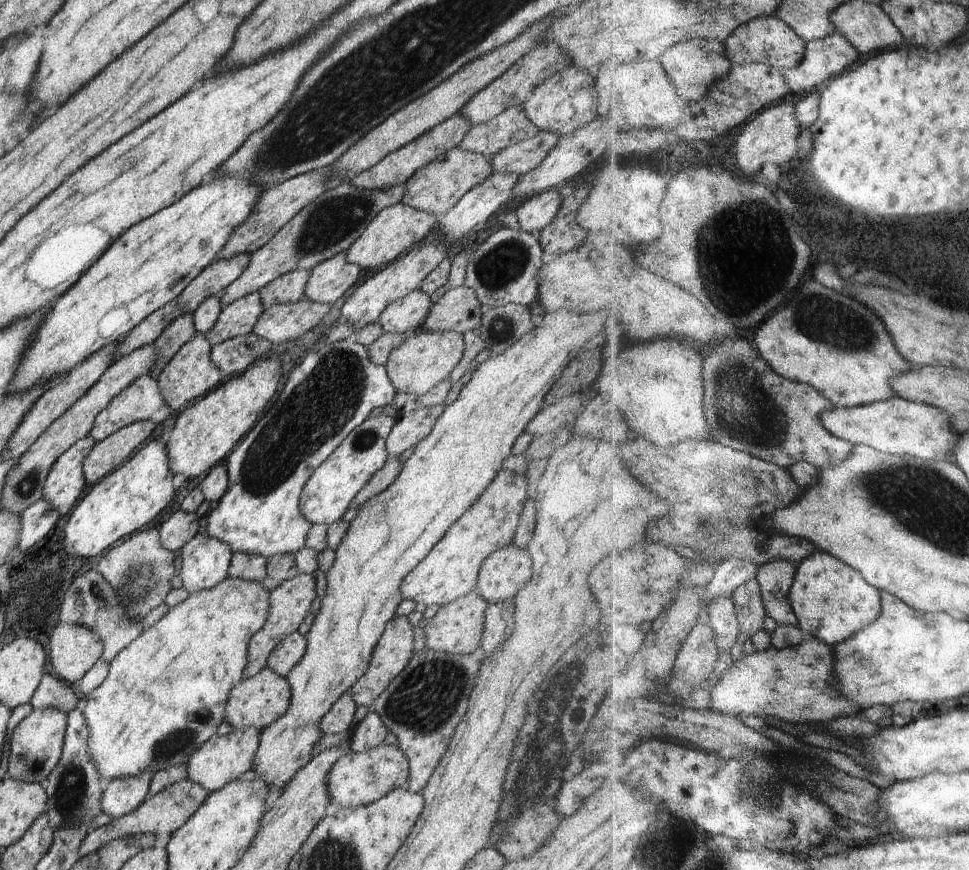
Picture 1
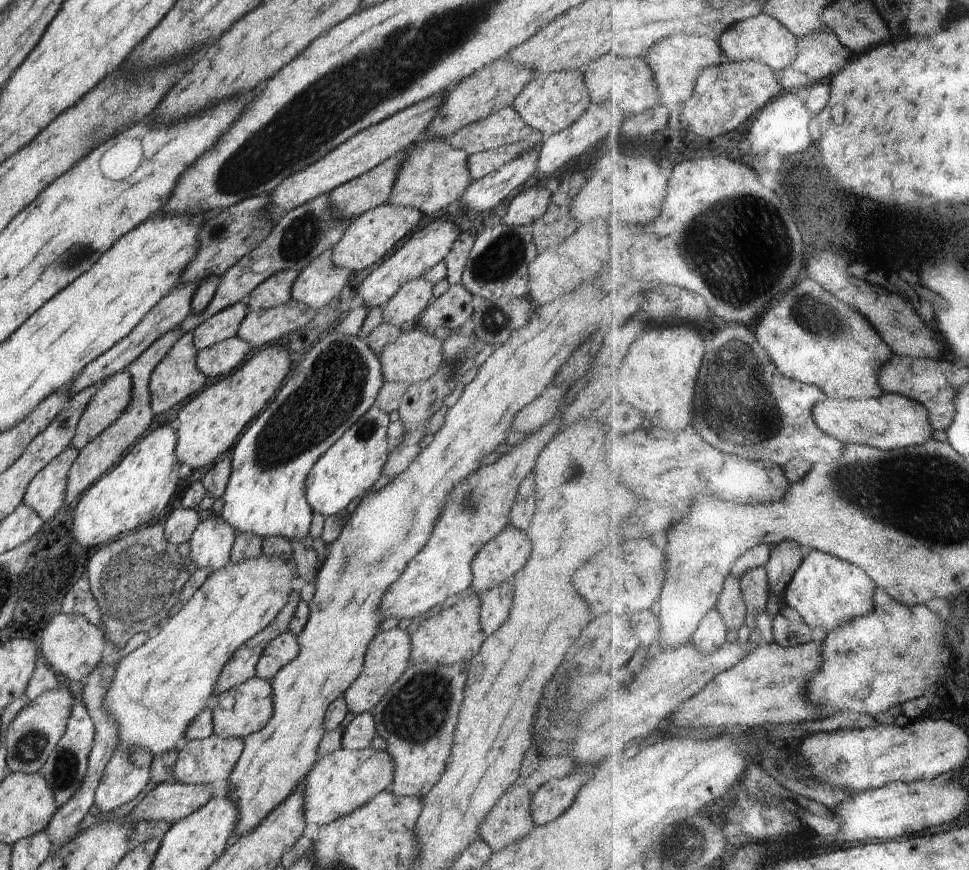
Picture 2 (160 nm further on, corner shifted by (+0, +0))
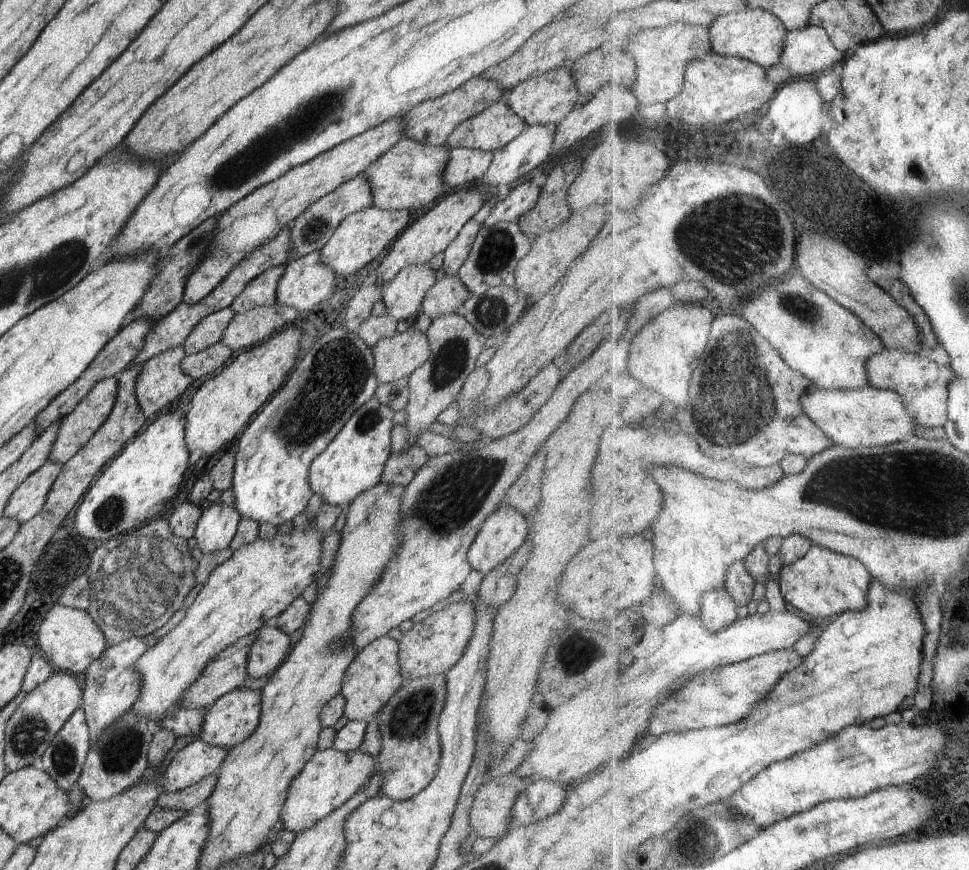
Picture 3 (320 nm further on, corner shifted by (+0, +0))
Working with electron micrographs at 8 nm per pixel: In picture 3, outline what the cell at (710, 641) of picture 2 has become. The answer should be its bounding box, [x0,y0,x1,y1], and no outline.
[702,586,739,631]

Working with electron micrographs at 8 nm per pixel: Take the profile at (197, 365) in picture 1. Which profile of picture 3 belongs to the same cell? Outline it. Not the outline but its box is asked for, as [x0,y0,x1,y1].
[134,346,195,418]

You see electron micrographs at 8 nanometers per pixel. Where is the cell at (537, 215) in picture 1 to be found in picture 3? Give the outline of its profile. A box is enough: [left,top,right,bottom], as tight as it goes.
[484,181,540,227]

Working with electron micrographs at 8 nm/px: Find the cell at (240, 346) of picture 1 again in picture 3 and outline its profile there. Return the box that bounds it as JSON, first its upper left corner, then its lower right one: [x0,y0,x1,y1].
[182,343,232,381]

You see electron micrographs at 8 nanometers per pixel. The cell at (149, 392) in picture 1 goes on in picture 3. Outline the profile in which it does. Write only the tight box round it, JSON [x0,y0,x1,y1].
[48,377,118,465]

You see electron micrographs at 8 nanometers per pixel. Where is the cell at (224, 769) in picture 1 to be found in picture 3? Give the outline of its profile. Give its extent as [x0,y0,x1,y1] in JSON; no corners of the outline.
[163,740,226,792]

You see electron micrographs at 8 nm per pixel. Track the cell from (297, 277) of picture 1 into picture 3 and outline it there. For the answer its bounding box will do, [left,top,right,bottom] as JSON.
[229,266,285,314]

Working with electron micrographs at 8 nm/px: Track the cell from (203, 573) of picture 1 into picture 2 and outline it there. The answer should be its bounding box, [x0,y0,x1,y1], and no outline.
[189,514,237,571]

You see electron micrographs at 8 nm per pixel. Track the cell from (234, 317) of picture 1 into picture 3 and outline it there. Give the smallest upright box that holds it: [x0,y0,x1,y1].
[181,307,236,355]

